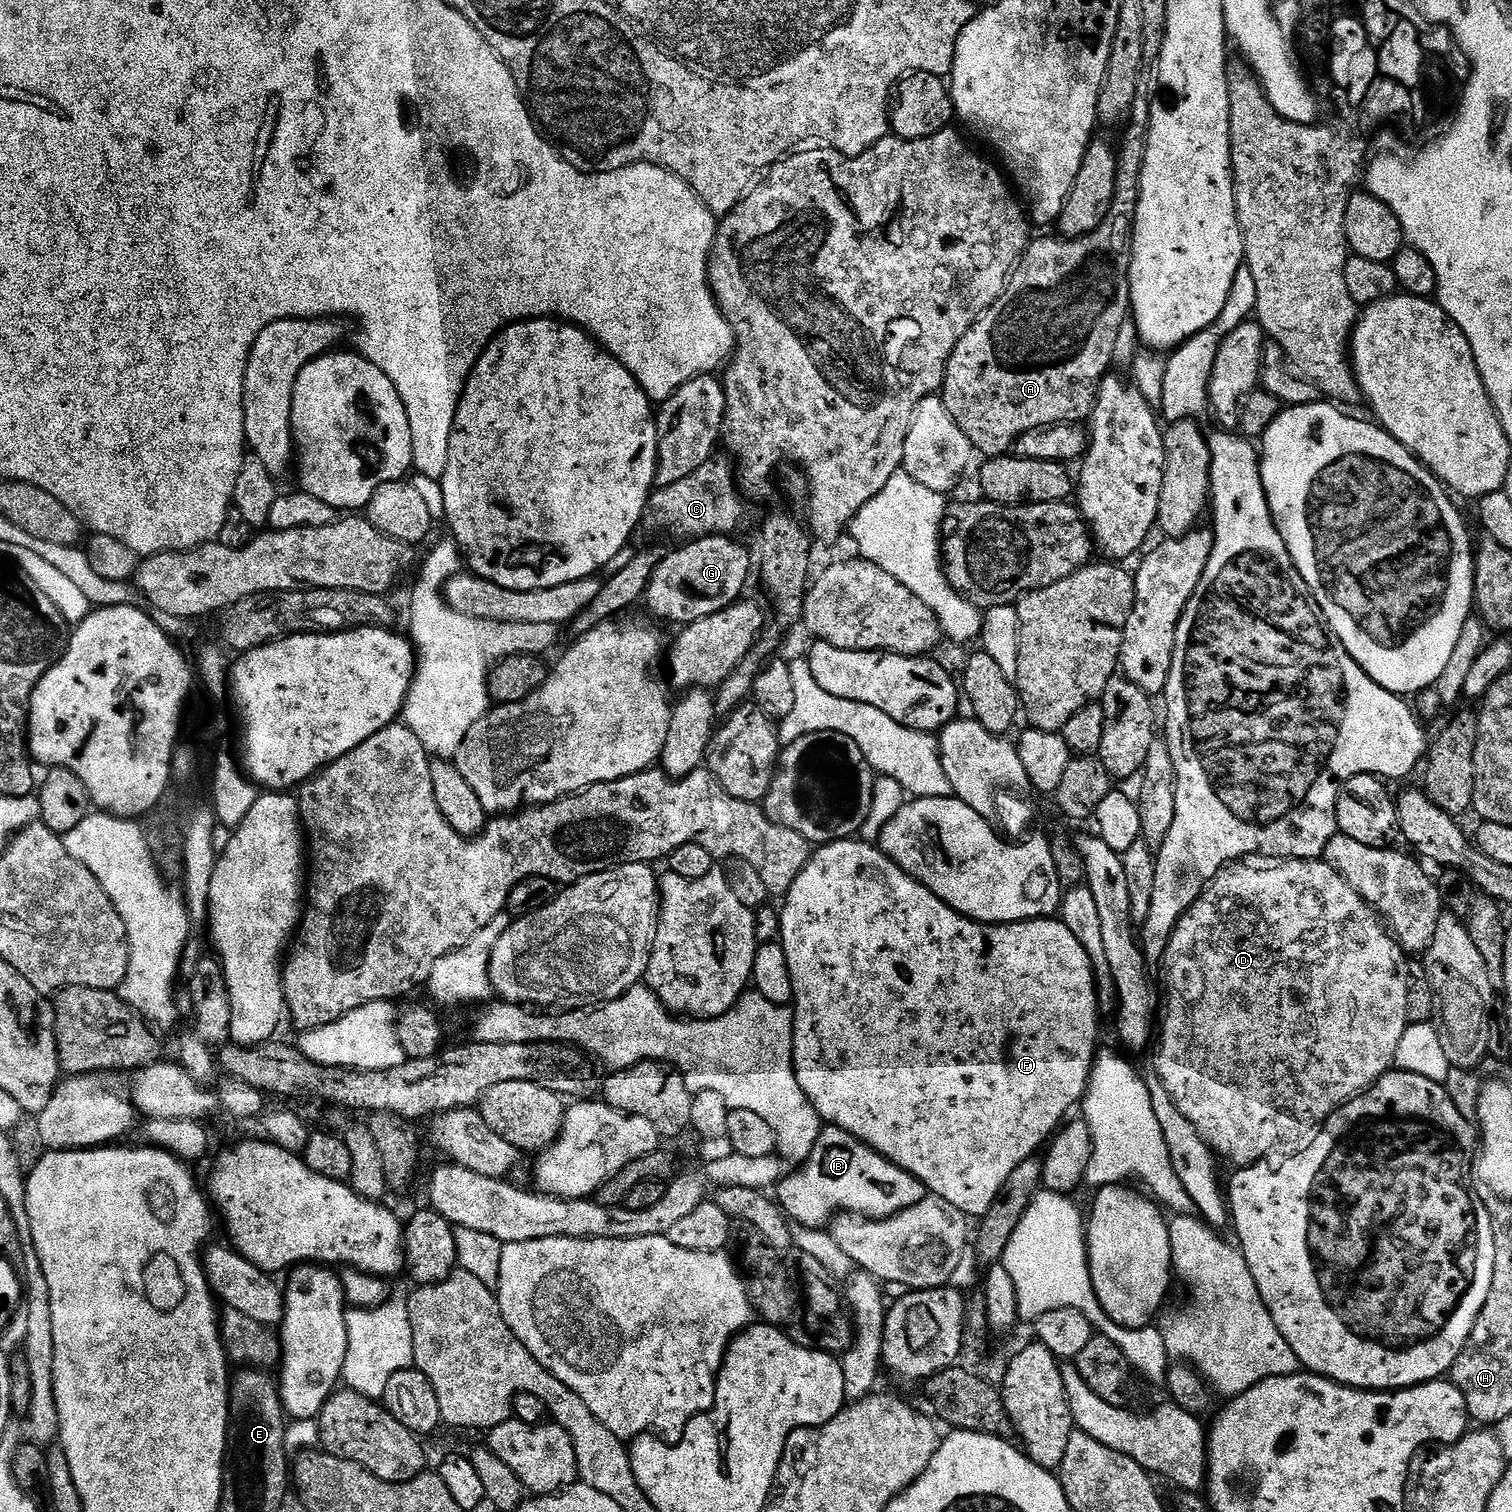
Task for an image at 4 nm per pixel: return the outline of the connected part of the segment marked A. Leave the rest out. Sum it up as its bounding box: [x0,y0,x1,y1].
[942,144,1144,458]

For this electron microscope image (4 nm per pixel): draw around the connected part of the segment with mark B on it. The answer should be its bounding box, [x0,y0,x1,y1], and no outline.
[774,1126,929,1230]

